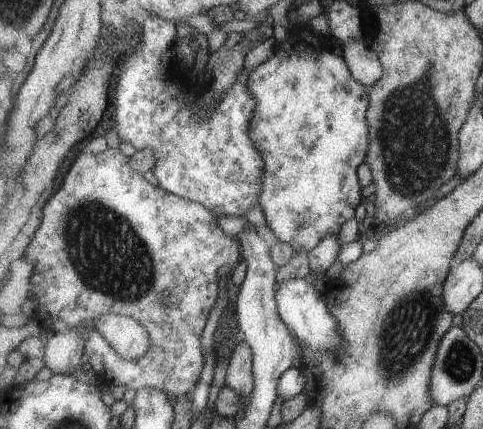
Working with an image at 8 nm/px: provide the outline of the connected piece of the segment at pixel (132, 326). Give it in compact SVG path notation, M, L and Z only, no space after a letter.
M104 315L95 317L93 324L124 359L139 360L151 348L149 331L133 317Z

